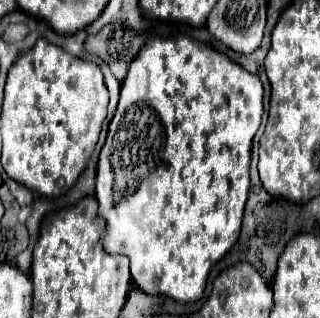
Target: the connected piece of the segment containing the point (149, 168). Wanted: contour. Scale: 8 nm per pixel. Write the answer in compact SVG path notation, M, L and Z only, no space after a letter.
M188 36L176 38L152 38L142 48L142 54L134 58L130 70L122 82L120 102L114 112L114 118L108 124L106 142L98 156L98 172L96 172L96 200L100 204L100 214L108 222L108 234L104 238L104 250L110 254L124 254L130 258L130 274L140 290L148 294L164 294L178 302L194 302L200 300L206 288L210 268L234 246L240 234L240 222L244 216L244 204L248 198L248 166L250 166L250 152L252 152L252 138L262 122L264 106L262 106L262 84L258 76L250 74L236 62L232 62L226 54L216 52L204 42L198 42Z

